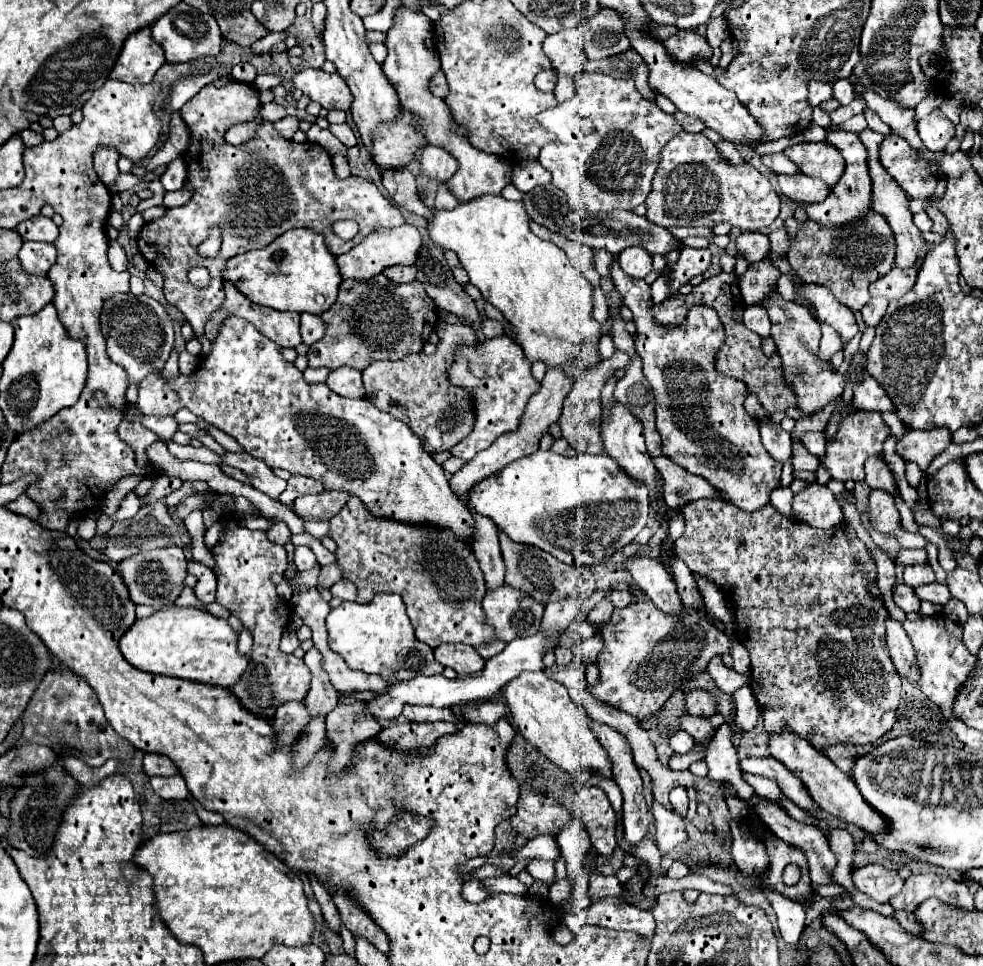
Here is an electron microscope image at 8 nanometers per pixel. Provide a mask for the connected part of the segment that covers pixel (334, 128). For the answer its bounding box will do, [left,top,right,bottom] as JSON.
[328,122,356,146]

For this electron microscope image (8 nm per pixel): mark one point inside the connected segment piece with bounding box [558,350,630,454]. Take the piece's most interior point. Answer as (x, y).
(580, 420)

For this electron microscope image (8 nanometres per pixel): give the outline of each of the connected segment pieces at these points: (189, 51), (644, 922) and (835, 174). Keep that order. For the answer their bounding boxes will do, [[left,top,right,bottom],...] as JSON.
[[152,2,222,64],[564,898,656,940],[784,142,844,188]]

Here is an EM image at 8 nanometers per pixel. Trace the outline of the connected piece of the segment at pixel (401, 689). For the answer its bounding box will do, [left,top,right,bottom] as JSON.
[366,632,554,718]

